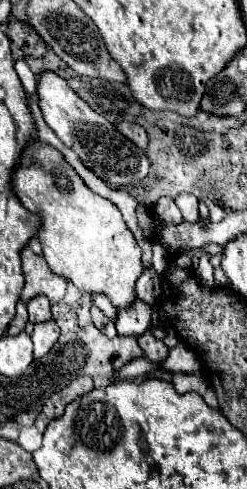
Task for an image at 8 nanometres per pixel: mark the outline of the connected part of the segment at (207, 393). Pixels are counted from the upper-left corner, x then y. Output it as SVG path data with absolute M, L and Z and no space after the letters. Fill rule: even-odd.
M183 373L183 375L173 375L173 385L177 389L177 393L187 393L187 391L195 391L199 393L211 407L217 407L217 397L215 391L207 385L207 381L203 379L201 373Z

